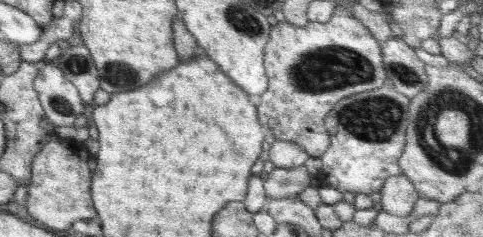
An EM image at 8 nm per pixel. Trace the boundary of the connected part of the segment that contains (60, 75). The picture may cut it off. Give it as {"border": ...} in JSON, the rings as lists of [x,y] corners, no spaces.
{"border":[[[55,64],[39,69],[34,81],[39,100],[43,102],[46,115],[57,126],[72,126],[78,115],[84,113],[82,99],[74,83]]]}

